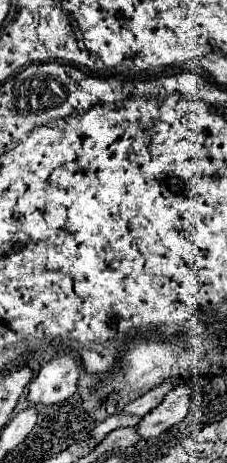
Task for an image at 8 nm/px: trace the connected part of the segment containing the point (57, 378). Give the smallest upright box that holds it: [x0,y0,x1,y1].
[27,352,81,406]

